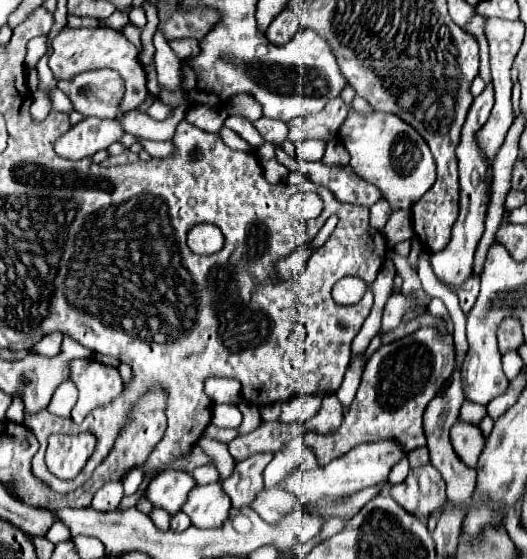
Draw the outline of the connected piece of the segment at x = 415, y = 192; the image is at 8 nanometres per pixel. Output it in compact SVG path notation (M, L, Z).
M351 111L339 129L339 141L349 151L355 173L361 173L363 179L371 179L393 209L411 209L435 183L435 161L429 145L407 121L393 113L375 111L371 115L359 115Z

